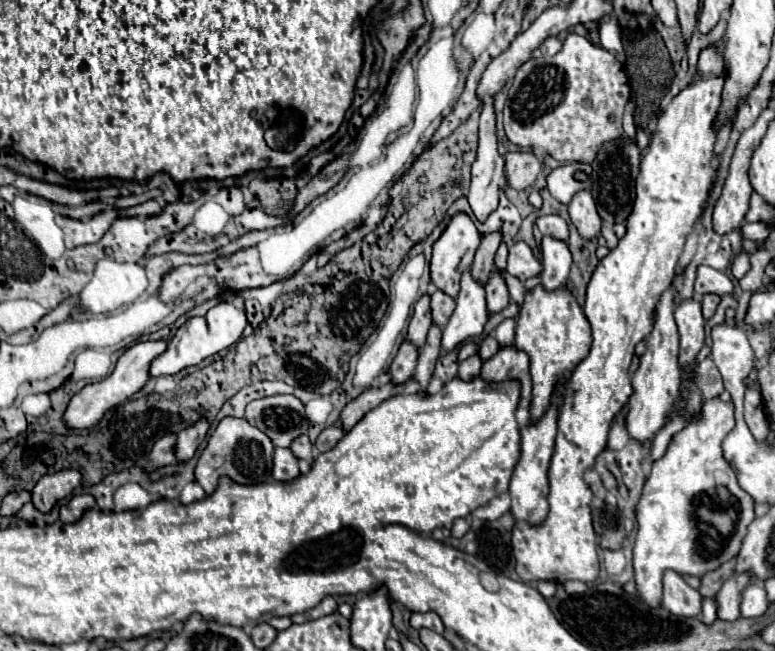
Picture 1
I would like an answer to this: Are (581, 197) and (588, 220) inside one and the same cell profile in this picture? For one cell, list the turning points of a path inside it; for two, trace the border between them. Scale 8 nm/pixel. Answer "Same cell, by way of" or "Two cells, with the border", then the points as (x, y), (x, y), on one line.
Same cell, by way of (591, 216)

